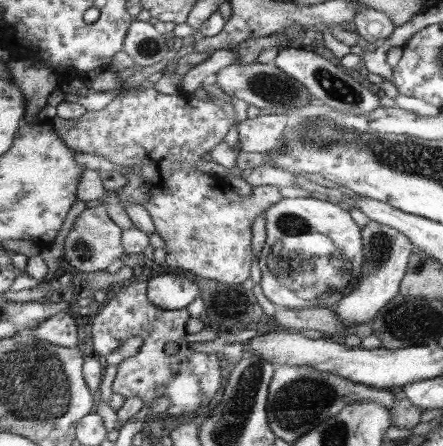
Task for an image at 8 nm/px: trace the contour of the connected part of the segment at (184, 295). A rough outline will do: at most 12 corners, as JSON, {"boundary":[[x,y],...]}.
{"boundary":[[181,270],[147,280],[149,300],[181,311],[199,286]]}

